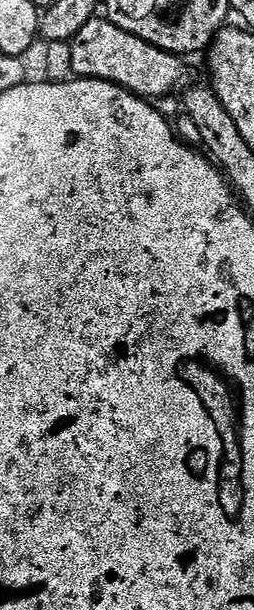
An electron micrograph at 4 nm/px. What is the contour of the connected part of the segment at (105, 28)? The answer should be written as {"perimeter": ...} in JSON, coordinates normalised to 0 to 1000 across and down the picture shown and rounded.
{"perimeter":[[[425,30],[354,33],[291,59],[280,82],[295,126],[421,131],[594,167],[622,167],[634,157],[654,157],[665,151],[697,152],[736,136],[732,105],[717,100],[728,97],[713,90],[630,82],[567,69],[567,62],[504,56],[504,49],[472,49],[472,43],[457,43]]]}

